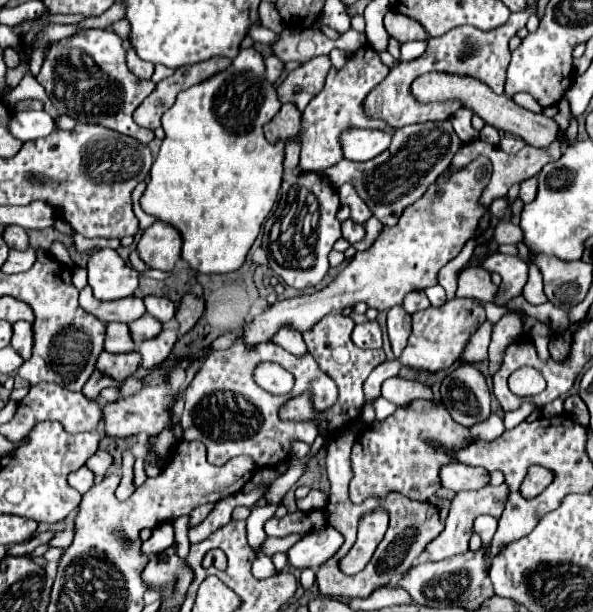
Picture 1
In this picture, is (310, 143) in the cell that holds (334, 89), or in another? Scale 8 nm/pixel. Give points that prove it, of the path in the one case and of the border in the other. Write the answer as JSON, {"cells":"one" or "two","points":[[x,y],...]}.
{"cells":"one","points":[[330,99],[326,123]]}

